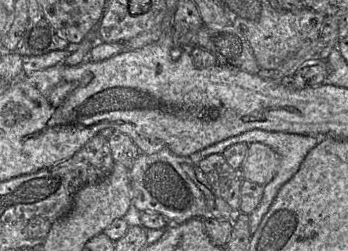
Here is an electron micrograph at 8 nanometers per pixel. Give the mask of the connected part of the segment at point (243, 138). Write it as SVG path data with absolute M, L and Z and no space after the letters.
M252 129L246 131L240 135L229 137L225 140L222 140L216 144L213 144L197 153L190 155L189 157L197 165L197 163L204 157L212 155L215 153L223 153L226 148L236 143L255 143L260 142L268 145L273 151L275 151L280 156L280 165L275 177L264 187L264 193L262 200L258 207L249 214L250 221L250 233L251 235L256 232L261 223L264 215L269 210L269 207L273 203L279 189L287 181L289 181L299 170L303 160L305 159L308 152L313 149L320 141L321 137L325 136L308 136L297 133L288 133L288 132L276 132L276 131L264 131L261 129Z

